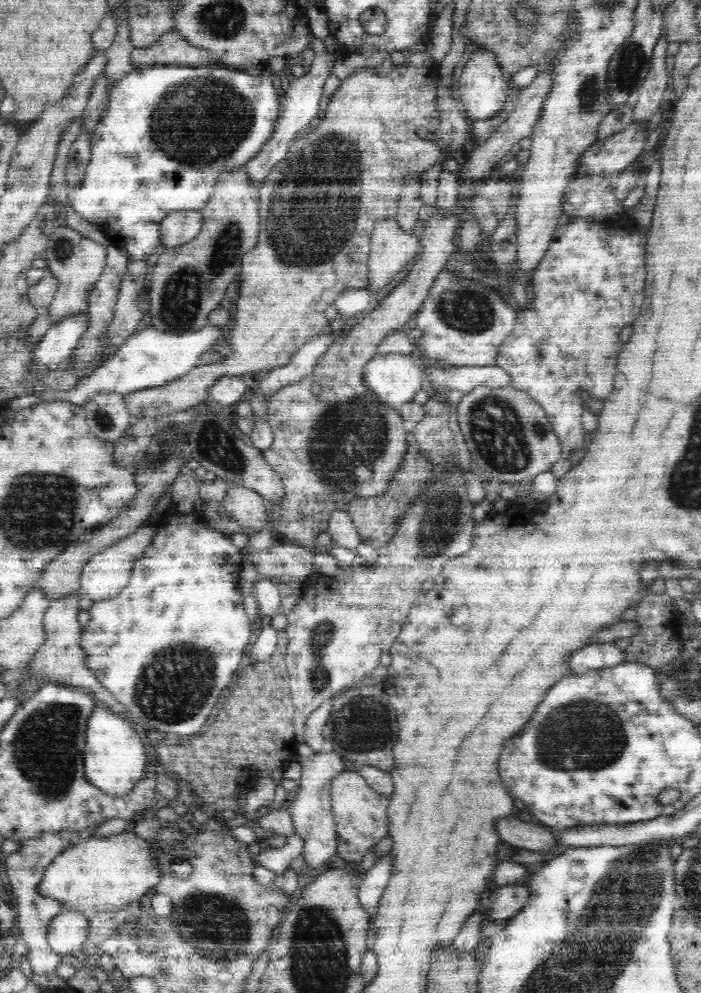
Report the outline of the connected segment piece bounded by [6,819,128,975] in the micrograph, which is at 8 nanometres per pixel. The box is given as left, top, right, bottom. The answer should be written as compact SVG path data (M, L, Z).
M108 819L100 824L96 832L42 832L36 838L21 841L20 850L12 853L6 858L7 876L10 879L11 890L14 893L16 902L18 902L17 920L21 930L21 941L27 944L27 958L33 974L52 974L56 968L62 964L62 957L49 947L47 941L47 930L50 921L62 910L63 904L53 898L46 898L39 893L39 884L42 880L44 871L56 859L68 845L78 842L78 840L88 839L90 837L106 838L110 835L122 834L128 830L128 820L126 819Z

